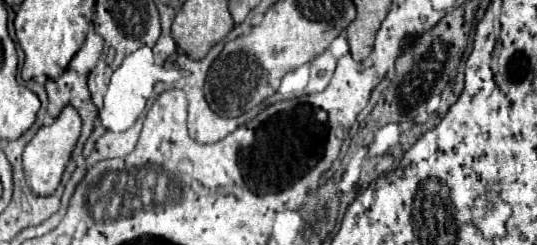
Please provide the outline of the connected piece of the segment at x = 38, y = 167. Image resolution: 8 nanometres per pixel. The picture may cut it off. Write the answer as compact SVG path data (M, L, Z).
M73 106L63 108L61 116L51 126L39 128L39 132L33 136L33 140L27 144L27 148L23 152L23 170L25 170L25 178L27 178L27 184L33 190L33 194L51 196L55 192L55 188L59 186L63 172L71 160L79 134L81 134L81 118Z

